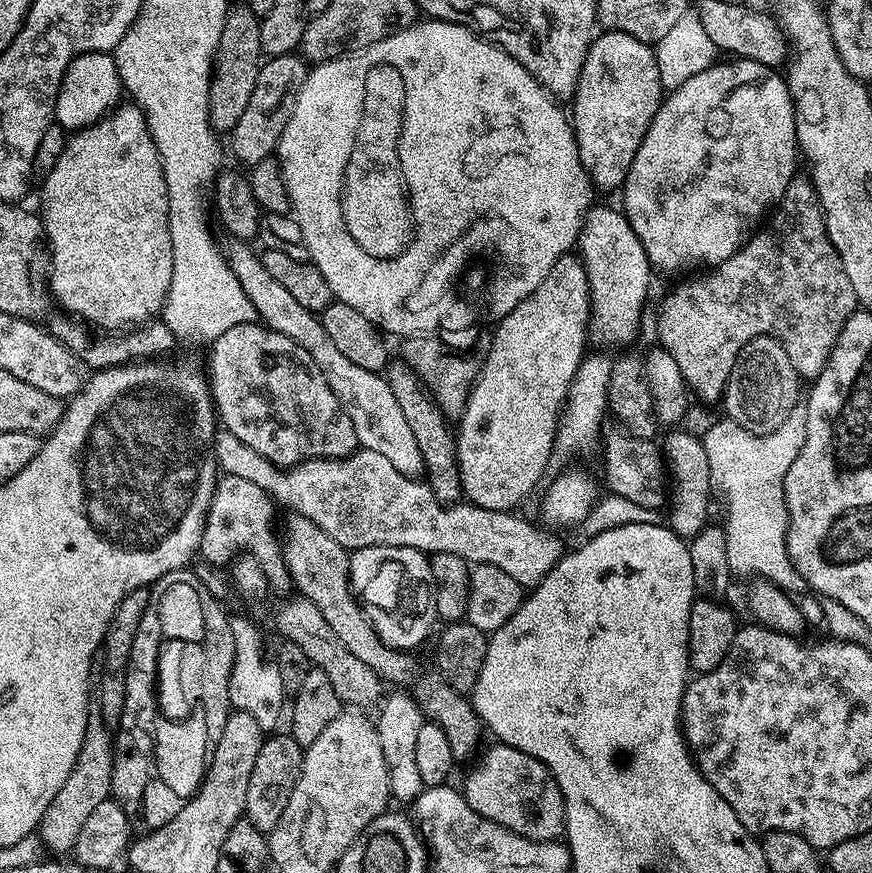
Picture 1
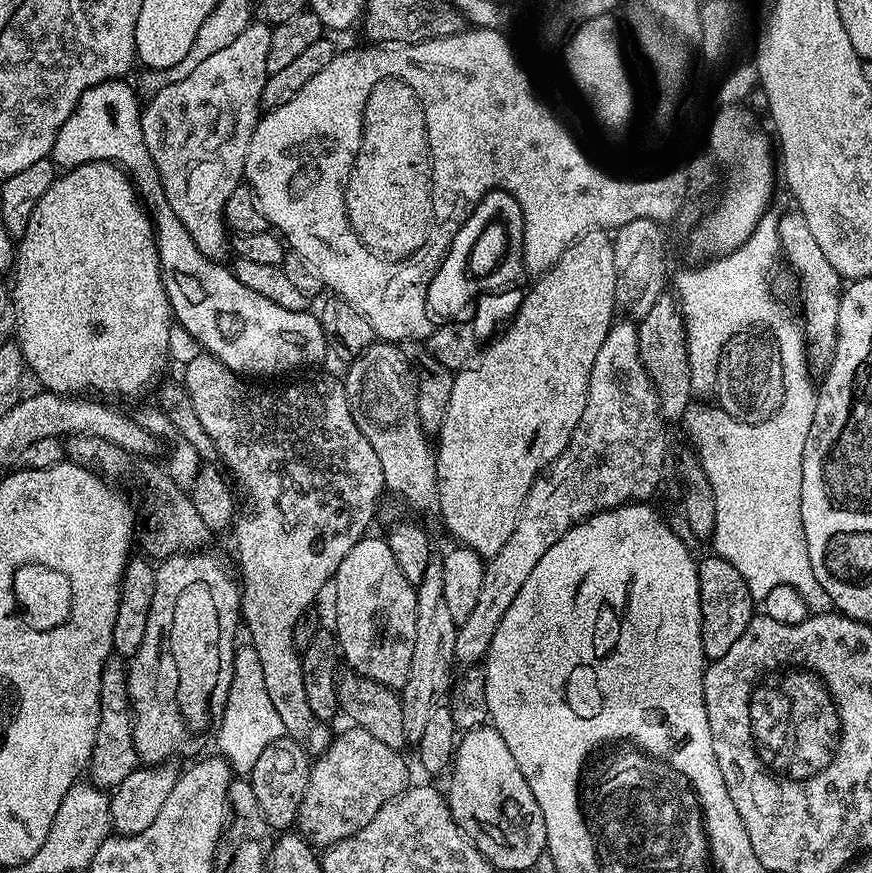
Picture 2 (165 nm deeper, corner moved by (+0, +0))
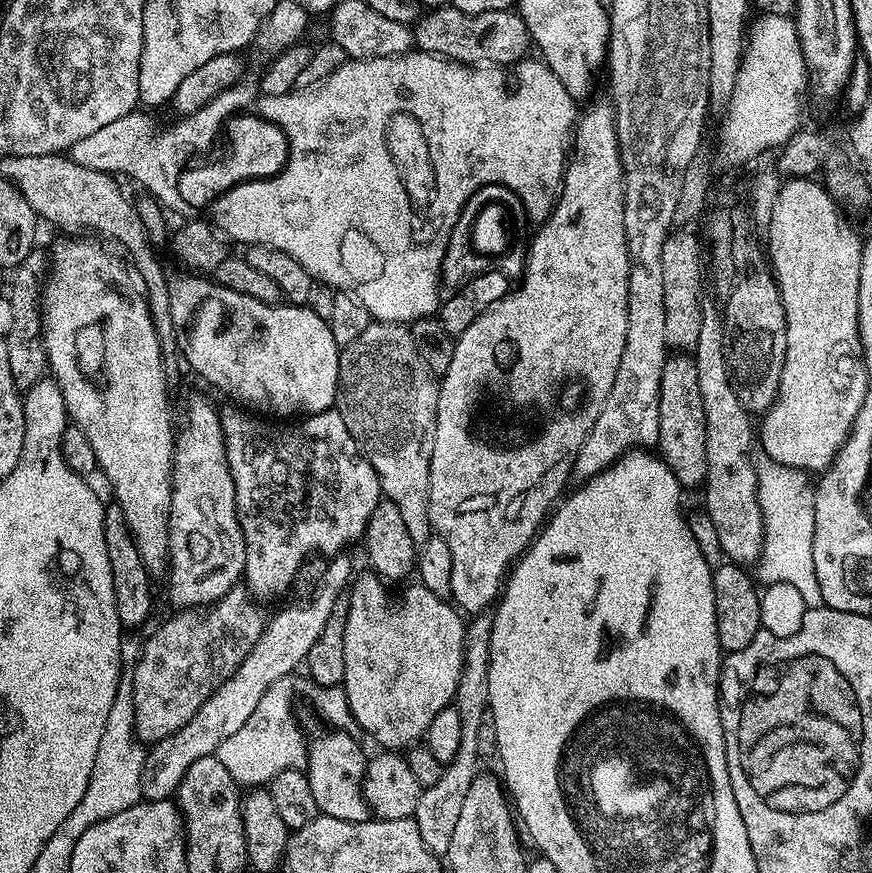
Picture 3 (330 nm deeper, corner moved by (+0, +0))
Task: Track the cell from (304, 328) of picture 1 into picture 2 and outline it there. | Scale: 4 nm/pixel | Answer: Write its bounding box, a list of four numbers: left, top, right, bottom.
[140,23,272,262]

